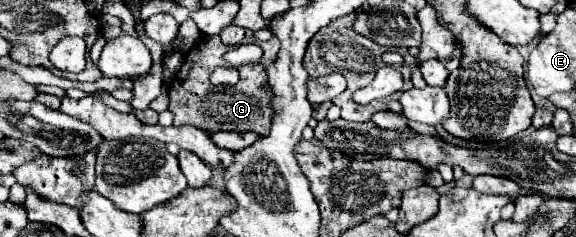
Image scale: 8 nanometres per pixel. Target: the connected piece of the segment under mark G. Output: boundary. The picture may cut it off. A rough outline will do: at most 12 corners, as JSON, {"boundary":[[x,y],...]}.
{"boundary":[[201,36],[169,86],[175,126],[267,136],[265,70],[279,40],[255,40],[259,64],[235,86],[213,86],[229,50]]}

